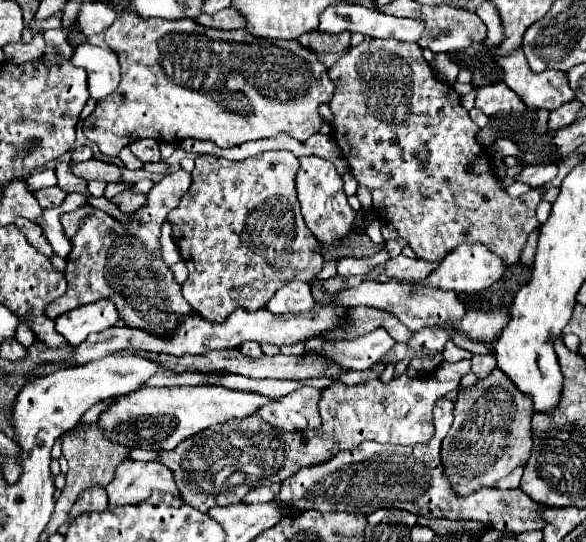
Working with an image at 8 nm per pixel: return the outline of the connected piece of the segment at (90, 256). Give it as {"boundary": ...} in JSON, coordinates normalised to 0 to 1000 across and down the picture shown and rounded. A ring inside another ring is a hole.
{"boundary":[[[312,312],[292,315],[265,338],[251,356],[254,375],[230,393],[237,397],[234,426],[210,426],[196,404],[155,382],[155,393],[135,408],[135,423],[121,437],[121,467],[114,470],[111,493],[118,530],[101,552],[80,563],[80,581],[97,589],[111,574],[189,548],[217,600],[244,603],[251,611],[292,611],[292,603],[305,596],[305,581],[329,577],[326,563],[309,544],[309,530],[299,522],[292,496],[278,489],[275,452],[268,452],[285,393],[305,378],[305,367],[319,356],[323,341],[326,323]]]}

